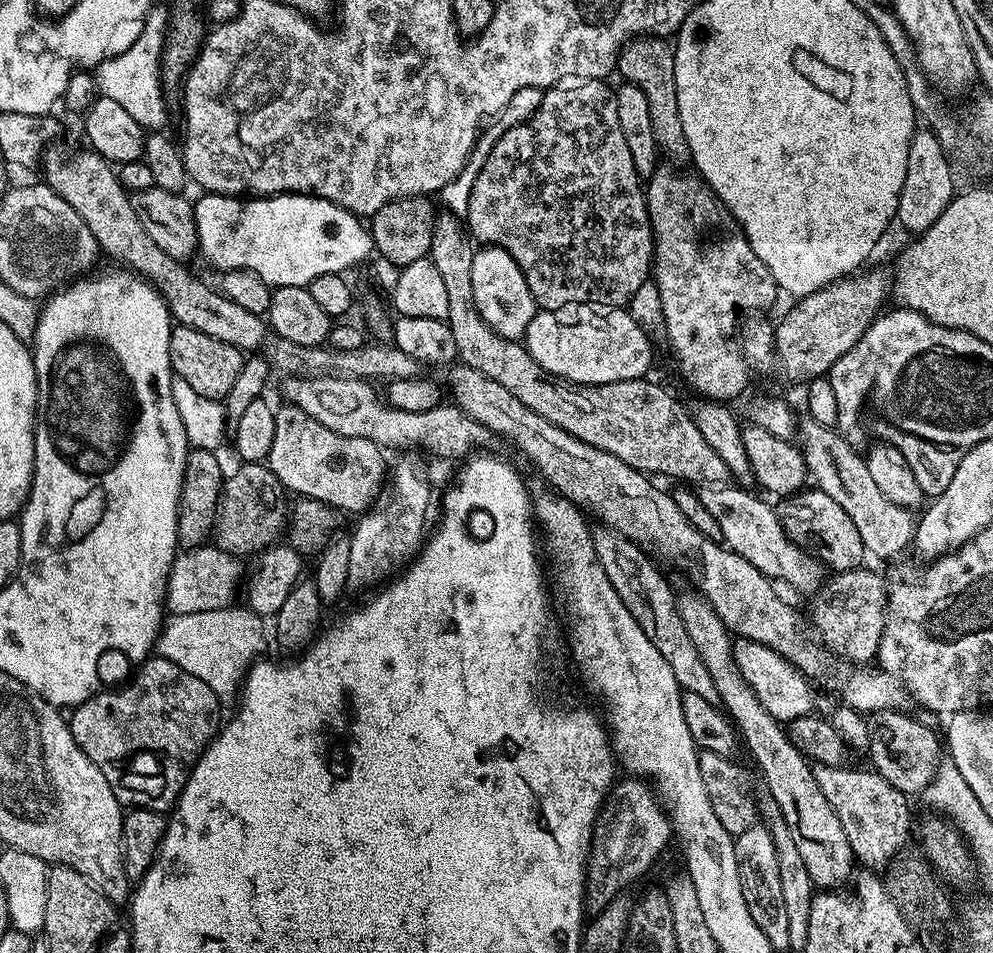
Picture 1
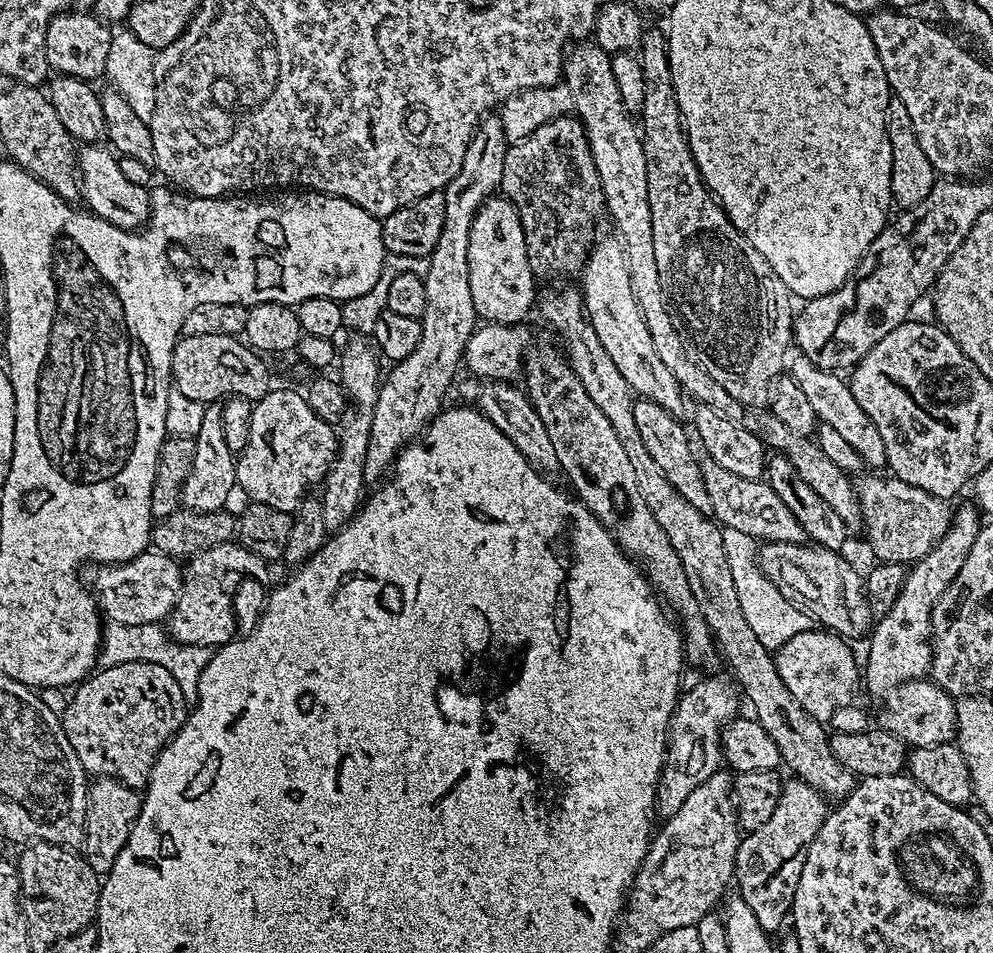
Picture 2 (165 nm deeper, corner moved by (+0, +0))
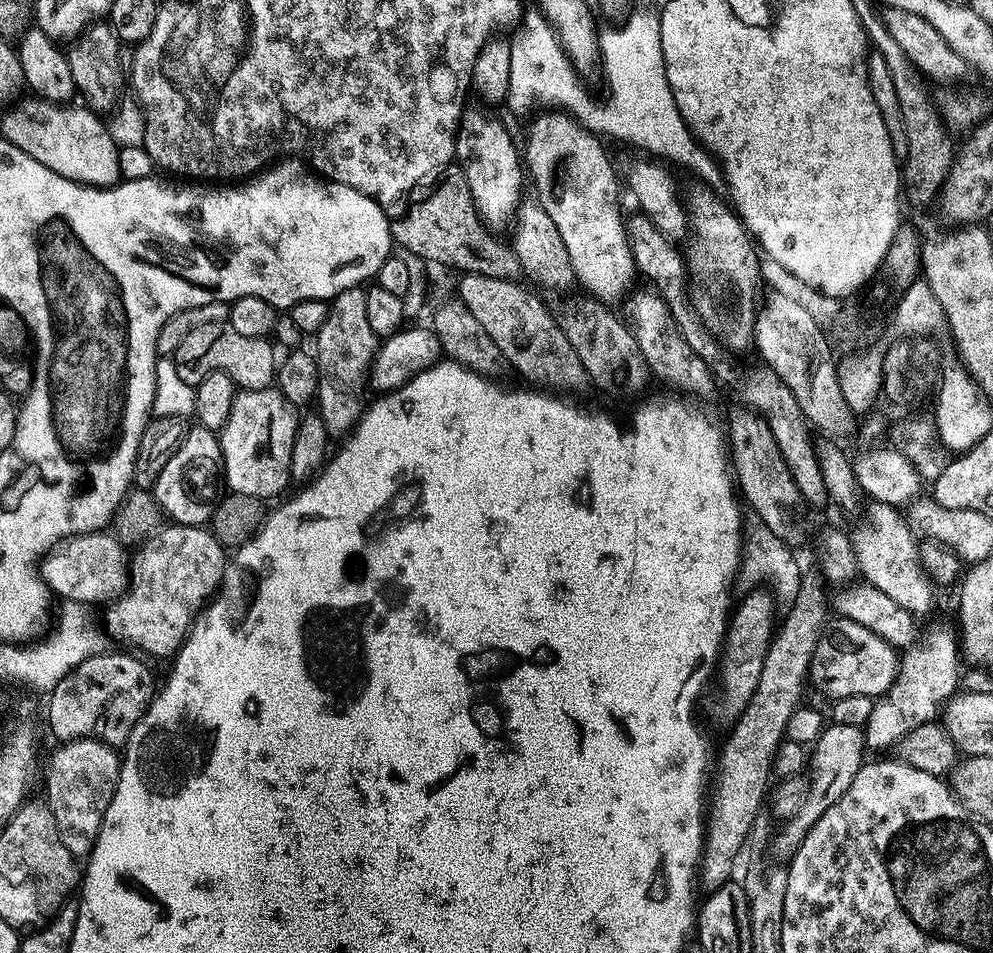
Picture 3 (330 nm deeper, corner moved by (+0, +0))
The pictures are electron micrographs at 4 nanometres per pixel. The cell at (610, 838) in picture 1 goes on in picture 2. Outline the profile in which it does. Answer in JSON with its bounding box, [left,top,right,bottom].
[656,675,742,817]

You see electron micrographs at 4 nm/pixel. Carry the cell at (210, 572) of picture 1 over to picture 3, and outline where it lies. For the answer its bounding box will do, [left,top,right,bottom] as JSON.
[42,530,130,606]

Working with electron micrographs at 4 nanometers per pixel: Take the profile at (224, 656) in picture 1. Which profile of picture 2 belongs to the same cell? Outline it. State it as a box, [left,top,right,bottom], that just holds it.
[98,623,209,697]

